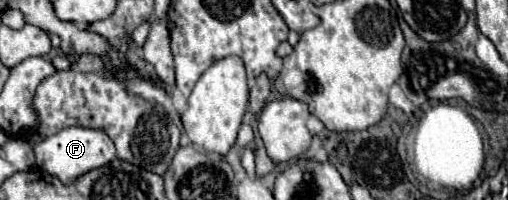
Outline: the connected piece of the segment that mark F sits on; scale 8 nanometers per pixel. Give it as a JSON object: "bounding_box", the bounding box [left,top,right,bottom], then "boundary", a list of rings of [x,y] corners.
{"bounding_box":[34,125,116,183],"boundary":[[[74,125],[74,127],[66,127],[60,133],[50,135],[44,141],[36,143],[34,155],[36,155],[36,163],[44,171],[58,177],[62,183],[72,183],[72,181],[76,181],[76,177],[80,177],[80,173],[88,173],[90,169],[96,169],[96,167],[112,161],[116,157],[116,149],[114,149],[114,143],[110,141],[110,137],[102,129]]]}

